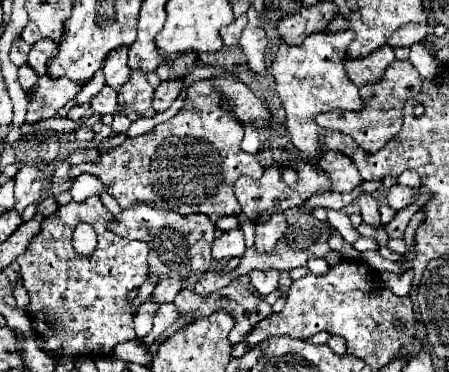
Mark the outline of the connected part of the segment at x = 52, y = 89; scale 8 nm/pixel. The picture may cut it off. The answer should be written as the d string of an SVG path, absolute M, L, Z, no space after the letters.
M41 76L39 88L29 96L29 112L27 112L27 124L35 124L47 118L53 118L59 108L63 108L69 100L73 100L85 82L73 82L67 76L51 78Z

